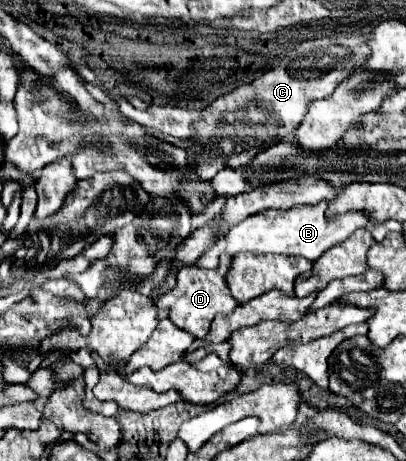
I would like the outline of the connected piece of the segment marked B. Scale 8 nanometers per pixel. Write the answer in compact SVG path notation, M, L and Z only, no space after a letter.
M319 202L315 206L295 206L291 210L267 210L257 216L249 216L235 228L227 232L227 236L219 238L199 260L197 266L201 268L217 268L219 256L223 252L235 256L239 252L255 252L255 254L287 254L287 256L303 256L311 262L315 262L325 250L329 250L333 244L343 242L347 236L351 236L357 228L367 228L369 224L369 212L347 212L345 216L333 216L331 220L325 218L327 202Z

